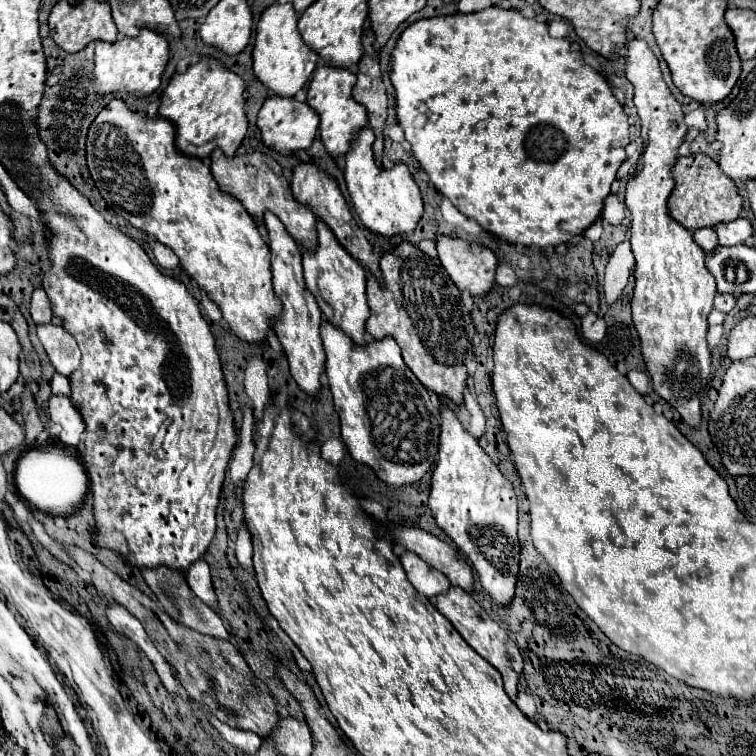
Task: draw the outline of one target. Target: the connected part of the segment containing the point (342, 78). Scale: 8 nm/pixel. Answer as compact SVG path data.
M323 64L315 70L309 90L307 90L307 104L319 116L319 138L331 158L345 156L349 152L351 142L355 140L357 132L367 126L365 108L359 102L355 102L351 96L353 84L355 84L355 74L351 70L341 70L341 68Z

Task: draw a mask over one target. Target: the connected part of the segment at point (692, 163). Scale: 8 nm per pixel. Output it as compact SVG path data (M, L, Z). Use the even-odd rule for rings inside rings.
M691 154L687 158L679 158L673 168L673 176L675 176L675 190L669 198L669 210L671 216L687 230L693 232L705 226L731 222L737 220L737 216L741 214L745 204L741 190L733 184L733 180L729 180L721 172L719 164L707 154Z

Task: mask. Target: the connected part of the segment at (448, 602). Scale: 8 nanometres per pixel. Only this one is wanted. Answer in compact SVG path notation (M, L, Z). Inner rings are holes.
M451 586L447 592L443 592L441 596L437 596L435 600L435 608L447 618L451 620L453 628L463 636L463 640L479 654L483 656L491 666L495 666L501 676L503 676L503 686L505 692L509 696L517 696L517 680L521 676L523 670L523 658L517 650L517 644L509 638L509 634L473 600L471 594L467 594L463 588L459 586Z

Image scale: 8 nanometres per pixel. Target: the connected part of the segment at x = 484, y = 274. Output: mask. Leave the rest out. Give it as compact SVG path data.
M439 236L437 250L441 266L461 292L469 290L473 296L483 296L493 288L497 258L489 248L461 238Z

